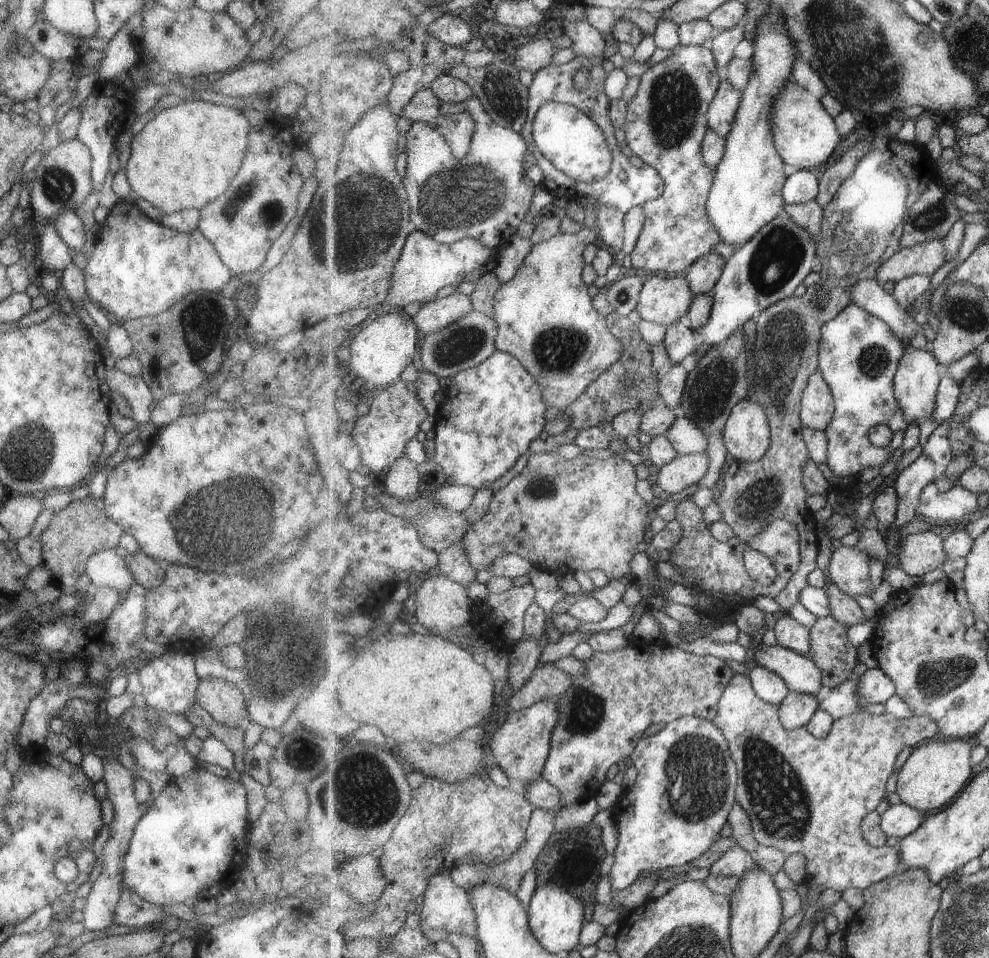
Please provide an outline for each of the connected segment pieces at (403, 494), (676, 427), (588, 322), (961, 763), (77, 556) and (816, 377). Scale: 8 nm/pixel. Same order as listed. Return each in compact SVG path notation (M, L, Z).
M405 456L396 460L386 472L385 490L391 497L413 499L422 486L418 464Z
M687 414L677 417L666 435L680 455L699 454L708 449L704 430Z
M595 224L593 228L583 226L578 233L559 233L534 245L516 277L502 283L494 300L493 318L498 324L496 347L527 365L542 386L548 406L558 408L560 414L613 366L624 351L606 316L595 308L583 282L583 252L599 240L600 229Z
M972 739L931 740L914 749L900 770L897 792L902 802L921 812L933 812L951 804L969 784L973 776L971 768Z
M87 495L71 501L61 510L54 510L47 527L38 535L42 552L41 566L51 569L62 592L70 594L75 581L83 573L85 561L97 551L118 546L122 534L122 528L105 516L102 499Z
M817 369L808 380L802 394L801 416L804 426L825 431L834 419L836 409L831 385Z

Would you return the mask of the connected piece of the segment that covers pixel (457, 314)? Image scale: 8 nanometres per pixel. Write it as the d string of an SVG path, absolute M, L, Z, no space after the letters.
M455 291L448 297L431 301L414 315L422 337L439 332L474 310L470 295Z

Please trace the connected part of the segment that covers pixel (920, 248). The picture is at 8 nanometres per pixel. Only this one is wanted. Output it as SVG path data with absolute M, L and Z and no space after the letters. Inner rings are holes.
M937 239L897 251L882 264L875 279L882 285L887 282L897 284L911 275L933 276L943 264L945 264L945 248L942 239Z

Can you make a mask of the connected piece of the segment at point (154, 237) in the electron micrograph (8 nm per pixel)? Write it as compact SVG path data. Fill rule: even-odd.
M123 198L119 200L108 210L105 220L100 224L100 229L94 239L93 250L86 257L86 264L82 270L84 276L84 287L86 296L91 302L98 306L103 312L114 314L117 320L122 321L124 319L138 319L147 315L152 315L161 312L164 308L167 308L170 304L173 304L177 298L185 296L187 292L195 291L217 291L221 290L224 284L227 284L229 278L233 275L232 272L222 263L222 260L217 256L216 250L209 240L207 240L197 229L193 232L187 232L187 234L181 234L181 232L175 232L172 228L167 228L161 223L149 219L146 217L135 204L127 204Z

